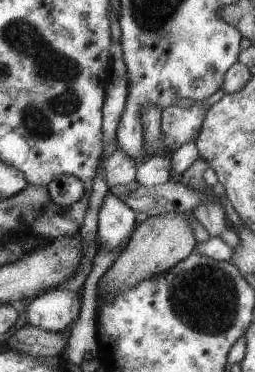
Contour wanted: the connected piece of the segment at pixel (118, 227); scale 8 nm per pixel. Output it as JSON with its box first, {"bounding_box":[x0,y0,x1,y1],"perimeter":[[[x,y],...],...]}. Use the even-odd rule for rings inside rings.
{"bounding_box":[96,189,135,251],"perimeter":[[[108,189],[97,209],[96,245],[98,248],[105,247],[110,251],[119,244],[125,243],[131,234],[134,218],[135,213],[132,209]]]}

